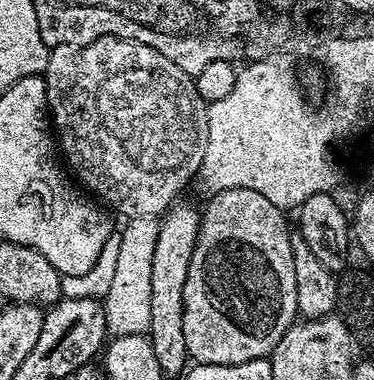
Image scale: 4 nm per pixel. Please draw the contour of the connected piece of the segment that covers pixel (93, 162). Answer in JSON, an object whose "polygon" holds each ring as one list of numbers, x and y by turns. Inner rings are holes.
{"polygon":[[107,34,85,46,53,46,42,77,46,84,50,121,54,127,55,137,58,139,59,149,62,151,63,161,66,163,67,169,78,179,78,182,78,177,80,177,79,185,89,195,99,199,105,207,113,206,118,213,124,214,125,219,156,218,163,215,168,207,179,199,176,197,187,188,188,181,199,175,200,165,206,156,206,144,208,143,208,102,200,95,199,88,192,83,195,82,193,75,182,72,182,68,178,68,178,64,166,60,166,56,162,56,154,48,141,42,133,42,131,38,118,38,115,34]]}

